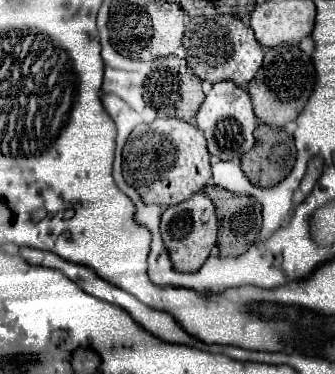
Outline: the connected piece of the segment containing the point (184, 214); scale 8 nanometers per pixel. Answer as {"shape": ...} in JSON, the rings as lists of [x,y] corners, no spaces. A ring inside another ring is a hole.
{"shape":[[[195,193],[191,199],[167,207],[161,215],[161,237],[163,245],[169,251],[169,259],[173,261],[173,269],[181,273],[199,271],[217,239],[217,215],[213,209],[213,201],[205,193]]]}

